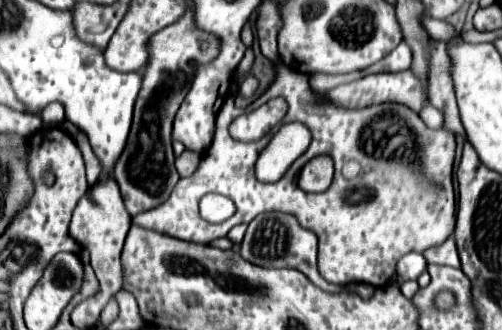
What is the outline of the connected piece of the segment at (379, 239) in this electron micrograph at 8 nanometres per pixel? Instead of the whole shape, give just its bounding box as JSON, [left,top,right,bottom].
[132,65,456,287]

